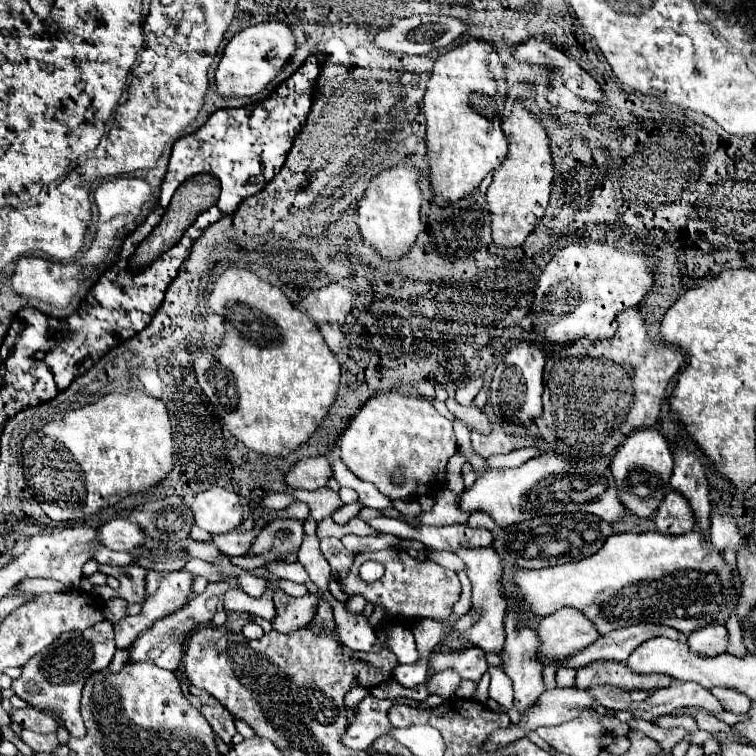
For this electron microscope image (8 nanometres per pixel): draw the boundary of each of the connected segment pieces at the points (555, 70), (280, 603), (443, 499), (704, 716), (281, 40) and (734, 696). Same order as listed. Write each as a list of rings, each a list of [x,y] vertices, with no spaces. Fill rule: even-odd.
[[[527,37],[523,39],[517,47],[515,47],[515,55],[519,57],[519,63],[529,63],[529,65],[537,65],[537,67],[545,67],[551,75],[547,81],[547,93],[545,99],[553,105],[553,107],[561,107],[565,111],[571,113],[585,113],[585,115],[595,115],[603,109],[605,105],[605,95],[601,85],[587,73],[583,71],[573,59],[569,59],[561,49],[557,49],[549,39],[545,37]],[[535,41],[537,41],[537,49],[535,49]]]
[[[282,590],[273,595],[276,616],[272,621],[272,627],[279,633],[291,633],[297,629],[303,629],[317,613],[317,597],[305,595],[305,597],[291,597]]]
[[[443,489],[441,495],[437,497],[435,505],[433,505],[433,511],[423,513],[423,515],[419,517],[419,523],[421,523],[421,525],[437,525],[437,527],[441,527],[441,525],[465,523],[467,517],[469,517],[469,515],[457,511],[457,493]]]
[[[693,711],[693,713],[689,713],[689,715],[697,719],[699,729],[705,729],[705,731],[709,731],[709,733],[713,733],[713,731],[727,731],[727,733],[733,733],[727,723],[715,719],[715,717],[709,715],[709,713],[695,713],[695,711]]]
[[[259,23],[239,31],[223,51],[217,67],[217,93],[223,97],[251,97],[265,89],[265,85],[283,69],[295,51],[295,37],[285,23]]]
[[[715,687],[711,693],[719,699],[719,703],[721,703],[721,707],[725,711],[731,711],[731,713],[737,713],[739,715],[739,713],[747,713],[749,707],[751,707],[751,701],[745,695],[733,691],[733,689]]]

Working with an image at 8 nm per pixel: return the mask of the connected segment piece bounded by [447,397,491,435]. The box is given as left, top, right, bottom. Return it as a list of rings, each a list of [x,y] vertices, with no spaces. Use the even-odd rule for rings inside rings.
[[[449,397],[449,399],[447,399],[447,409],[449,409],[457,419],[461,419],[469,429],[475,429],[475,431],[479,431],[479,433],[483,433],[483,435],[489,435],[489,431],[491,431],[489,419],[487,419],[487,415],[485,415],[481,409],[477,409],[475,405],[471,405],[471,407],[461,407],[461,405],[457,405],[457,401],[455,401],[453,397]]]

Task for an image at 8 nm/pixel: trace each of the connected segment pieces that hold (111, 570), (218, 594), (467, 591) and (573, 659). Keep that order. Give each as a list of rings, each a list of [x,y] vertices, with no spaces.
[[[99,565],[99,571],[119,579],[121,587],[117,589],[117,595],[121,599],[125,599],[127,603],[143,604],[145,602],[145,575],[147,575],[147,571],[143,567],[139,567],[139,565],[133,565],[133,567]]]
[[[227,577],[225,581],[219,583],[209,583],[205,593],[193,597],[185,607],[181,607],[179,611],[175,611],[169,617],[159,619],[151,629],[147,629],[131,647],[131,663],[141,663],[141,661],[149,661],[155,663],[157,667],[175,671],[181,665],[181,657],[183,657],[183,647],[185,647],[185,639],[201,625],[201,623],[209,623],[213,619],[213,615],[217,611],[223,611],[223,595],[225,591],[231,589],[239,589],[239,583],[235,577]]]
[[[463,571],[459,573],[459,579],[461,579],[461,585],[463,585],[463,593],[461,593],[461,599],[453,607],[453,613],[455,615],[465,615],[471,609],[471,581]]]
[[[639,623],[625,629],[611,631],[609,635],[601,635],[595,643],[585,647],[583,651],[573,653],[571,657],[563,659],[561,665],[579,669],[583,665],[589,665],[597,659],[613,659],[613,661],[627,661],[633,649],[637,649],[641,643],[645,643],[651,637],[669,637],[679,639],[679,633],[667,625],[653,625],[653,623]]]

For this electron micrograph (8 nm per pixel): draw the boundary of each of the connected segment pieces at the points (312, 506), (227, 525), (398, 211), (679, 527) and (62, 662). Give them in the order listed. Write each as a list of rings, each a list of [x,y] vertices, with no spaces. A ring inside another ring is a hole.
[[[289,487],[287,493],[291,493],[293,497],[297,497],[299,501],[307,503],[309,505],[309,511],[311,511],[311,517],[315,521],[321,521],[323,517],[333,515],[343,505],[339,493],[331,491],[329,487],[321,487],[321,489],[315,489],[315,491],[297,491],[297,489],[293,491]]]
[[[223,487],[201,491],[195,497],[191,509],[195,515],[195,525],[213,535],[233,531],[243,521],[243,507],[237,493]]]
[[[395,165],[371,177],[369,187],[363,199],[359,201],[357,209],[359,215],[357,225],[363,241],[369,243],[385,261],[401,259],[415,245],[417,233],[421,231],[419,207],[421,207],[421,191],[417,185],[417,169],[413,165]],[[403,181],[413,181],[413,183],[403,183]]]
[[[669,491],[655,513],[655,527],[665,535],[683,535],[695,529],[695,519],[691,507],[683,495]]]
[[[101,621],[85,631],[69,631],[61,635],[57,641],[45,647],[45,651],[39,651],[33,659],[29,659],[29,663],[25,663],[25,667],[21,669],[21,677],[13,681],[13,691],[31,707],[55,713],[73,737],[83,737],[86,727],[79,713],[81,691],[85,679],[93,671],[109,667],[115,653],[113,637],[113,625],[109,621]]]

